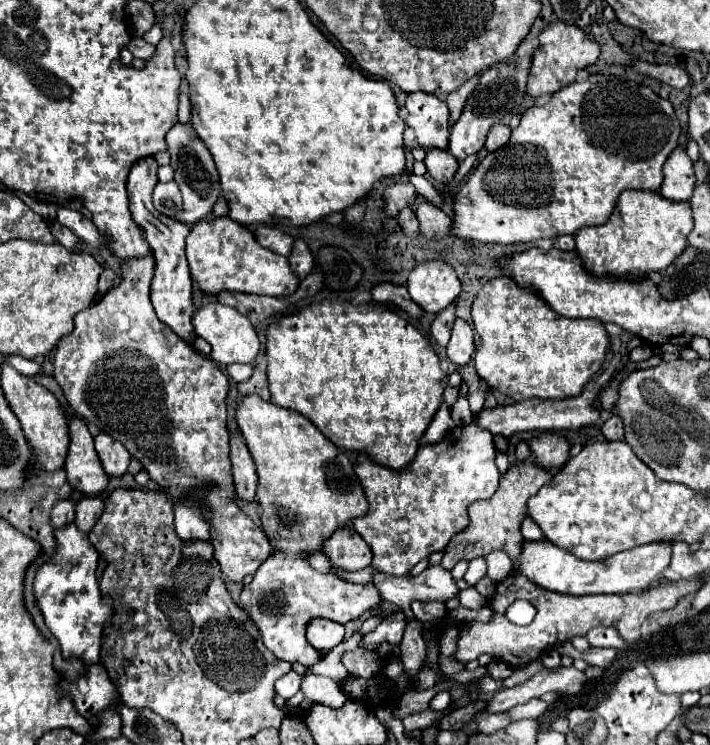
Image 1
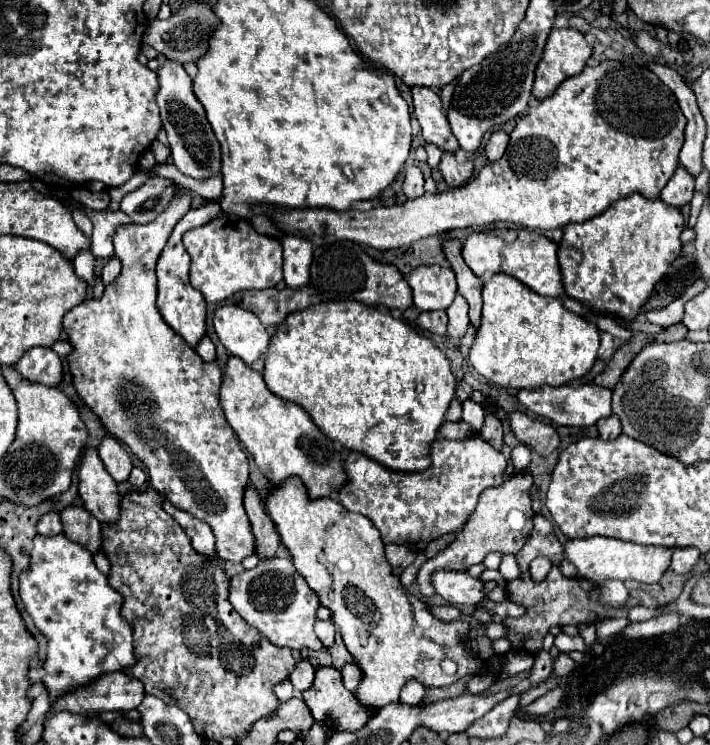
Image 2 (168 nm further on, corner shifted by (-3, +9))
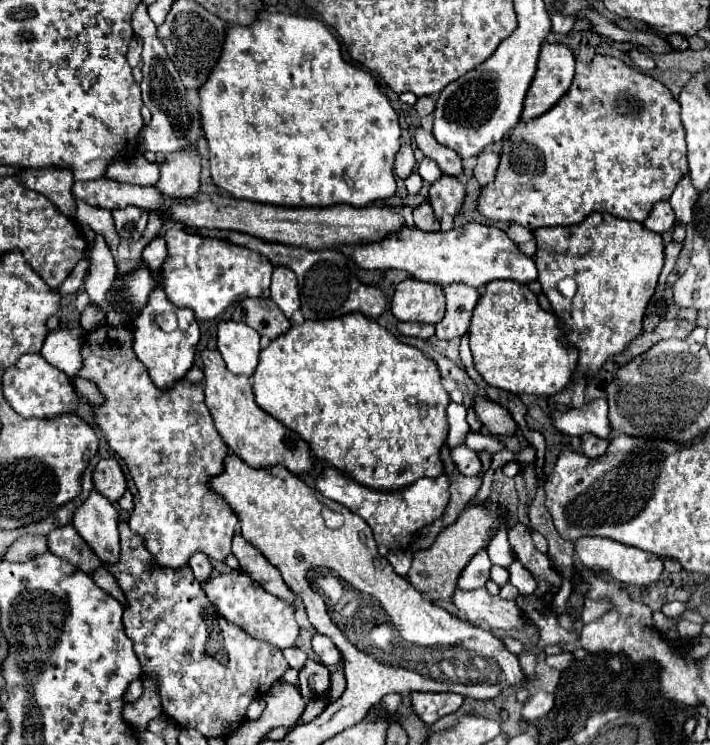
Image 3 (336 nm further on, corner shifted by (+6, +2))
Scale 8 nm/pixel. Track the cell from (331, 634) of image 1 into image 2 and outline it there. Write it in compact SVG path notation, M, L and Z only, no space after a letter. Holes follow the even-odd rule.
M316 620L314 632L316 632L316 636L322 640L322 644L324 644L326 648L332 646L334 636L336 636L336 626L334 626L332 620Z

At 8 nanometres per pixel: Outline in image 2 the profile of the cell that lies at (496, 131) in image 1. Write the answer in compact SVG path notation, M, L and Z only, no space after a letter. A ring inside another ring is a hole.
M496 130L492 136L490 136L490 140L486 142L486 156L488 156L488 162L492 162L492 160L498 160L502 154L504 154L504 150L506 150L506 146L508 146L508 134L504 132L504 130Z

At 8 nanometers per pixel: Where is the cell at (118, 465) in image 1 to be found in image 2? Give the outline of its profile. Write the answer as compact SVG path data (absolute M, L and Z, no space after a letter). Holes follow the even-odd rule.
M106 434L98 446L98 456L102 458L106 470L116 482L128 480L130 470L132 470L132 460L124 444L120 444L120 440L116 440L112 434Z

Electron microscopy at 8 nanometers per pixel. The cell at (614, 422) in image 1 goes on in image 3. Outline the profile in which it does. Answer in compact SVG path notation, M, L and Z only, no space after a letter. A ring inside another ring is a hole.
M583 435L581 437L581 451L587 457L601 457L607 451L607 445L609 445L609 441L599 439L595 435Z

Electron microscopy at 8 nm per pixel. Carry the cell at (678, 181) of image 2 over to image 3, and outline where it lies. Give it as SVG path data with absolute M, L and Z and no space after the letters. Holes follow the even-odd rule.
M663 201L651 209L651 215L643 221L643 227L661 235L661 233L673 229L673 221L675 221L675 213L671 211L669 201Z

